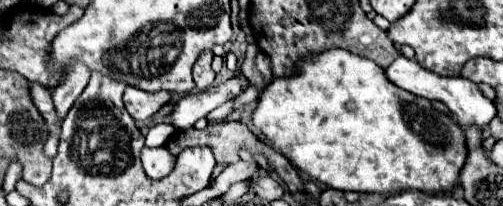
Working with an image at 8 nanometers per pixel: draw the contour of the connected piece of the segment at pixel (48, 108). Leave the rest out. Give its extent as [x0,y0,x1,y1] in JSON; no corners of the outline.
[30,83,56,123]

